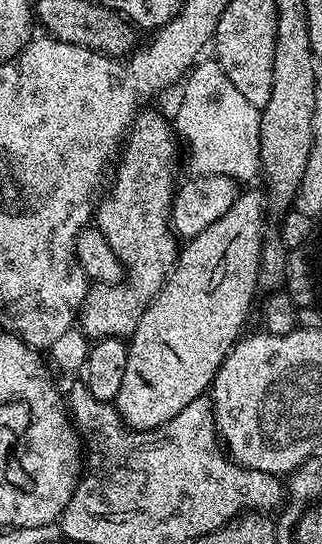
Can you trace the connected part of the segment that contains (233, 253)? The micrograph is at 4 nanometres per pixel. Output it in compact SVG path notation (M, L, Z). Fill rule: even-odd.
M262 190L247 191L236 194L233 205L225 213L225 217L221 217L217 221L213 221L213 225L209 225L209 229L205 229L201 233L197 233L197 237L193 237L186 244L187 247L178 252L175 266L171 268L171 274L167 277L167 282L163 284L163 288L157 292L154 299L147 305L147 310L139 319L137 329L129 337L127 343L127 360L125 361L125 377L121 380L121 393L117 393L117 397L113 400L115 410L118 411L120 418L128 428L137 431L152 431L156 427L163 426L167 421L173 420L177 413L181 413L183 409L195 398L201 398L208 394L209 388L215 375L221 369L221 365L225 361L225 357L231 352L231 348L239 342L244 334L243 326L247 323L247 314L251 311L251 302L255 299L255 287L260 284L259 273L261 270L261 254L263 244L265 242L265 234L263 235L263 199L265 203L265 195Z

